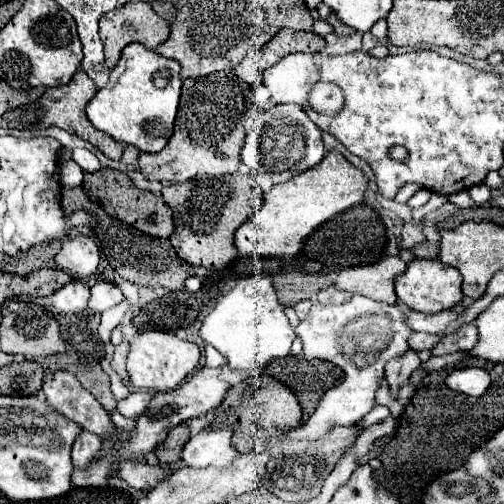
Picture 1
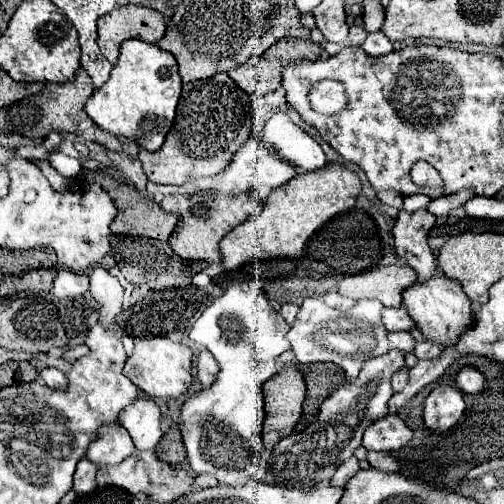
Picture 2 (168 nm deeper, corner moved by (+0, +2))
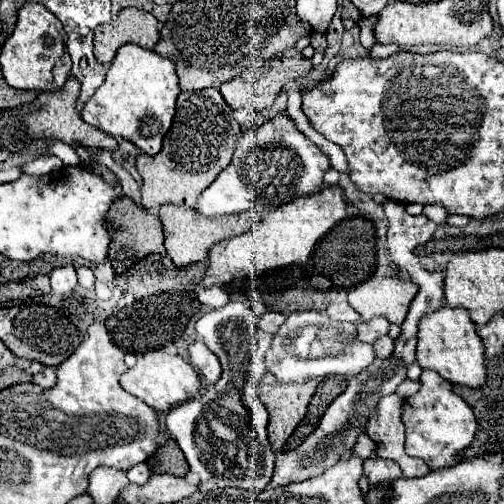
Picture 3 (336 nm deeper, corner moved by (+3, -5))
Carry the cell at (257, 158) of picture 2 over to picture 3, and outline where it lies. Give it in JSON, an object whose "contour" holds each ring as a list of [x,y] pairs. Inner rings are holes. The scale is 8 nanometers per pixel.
{"contour":[[[277,113],[263,125],[241,133],[233,161],[223,175],[201,193],[197,209],[211,217],[245,211],[271,211],[295,197],[317,193],[323,187],[323,175],[329,167],[329,157],[297,129],[295,121],[287,113]]]}

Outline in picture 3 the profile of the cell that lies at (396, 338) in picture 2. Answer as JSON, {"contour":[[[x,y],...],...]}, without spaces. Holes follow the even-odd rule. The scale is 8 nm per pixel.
{"contour":[[[383,335],[381,339],[377,339],[373,343],[373,347],[375,347],[375,357],[387,359],[391,355],[391,351],[393,351],[393,339],[389,335]]]}

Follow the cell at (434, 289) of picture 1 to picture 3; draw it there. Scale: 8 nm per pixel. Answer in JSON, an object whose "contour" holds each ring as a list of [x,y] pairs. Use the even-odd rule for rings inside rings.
{"contour":[[[441,307],[439,311],[433,311],[431,315],[427,315],[427,319],[423,319],[423,323],[419,323],[417,337],[417,363],[423,369],[433,369],[445,381],[463,387],[479,389],[485,385],[487,367],[483,355],[483,341],[479,339],[475,323],[471,323],[465,309]]]}

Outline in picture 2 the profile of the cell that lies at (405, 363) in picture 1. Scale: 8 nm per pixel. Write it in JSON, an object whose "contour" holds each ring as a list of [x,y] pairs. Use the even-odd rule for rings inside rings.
{"contour":[[[408,364],[404,368],[400,368],[398,372],[394,372],[391,378],[394,393],[401,392],[405,388],[408,383],[408,372],[410,372],[410,366]]]}

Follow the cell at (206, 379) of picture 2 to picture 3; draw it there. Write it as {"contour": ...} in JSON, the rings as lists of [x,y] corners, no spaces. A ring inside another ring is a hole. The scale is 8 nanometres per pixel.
{"contour":[[[195,341],[189,345],[189,357],[193,367],[197,367],[199,375],[205,377],[209,383],[215,383],[221,377],[221,363],[213,351],[207,349],[205,343]]]}

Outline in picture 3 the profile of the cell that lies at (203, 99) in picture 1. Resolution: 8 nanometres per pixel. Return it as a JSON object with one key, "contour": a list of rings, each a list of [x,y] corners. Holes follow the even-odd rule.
{"contour":[[[219,89],[183,91],[177,99],[171,131],[163,139],[163,149],[155,157],[145,153],[137,157],[137,171],[143,179],[141,207],[157,209],[165,203],[195,207],[199,195],[231,163],[239,135],[241,127],[233,119],[233,111],[221,97]]]}

